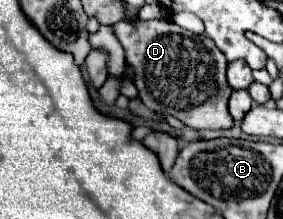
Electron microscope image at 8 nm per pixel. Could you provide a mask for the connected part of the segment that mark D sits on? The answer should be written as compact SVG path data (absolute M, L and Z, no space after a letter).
M123 19L121 23L113 25L113 33L125 49L127 65L131 65L133 69L133 79L135 79L133 83L139 91L139 99L151 111L159 115L163 113L173 115L193 129L231 129L233 127L233 117L229 115L229 109L227 109L227 101L233 91L225 79L227 59L221 55L221 51L217 51L213 39L209 39L207 35L193 35L169 21L129 23L127 19Z

